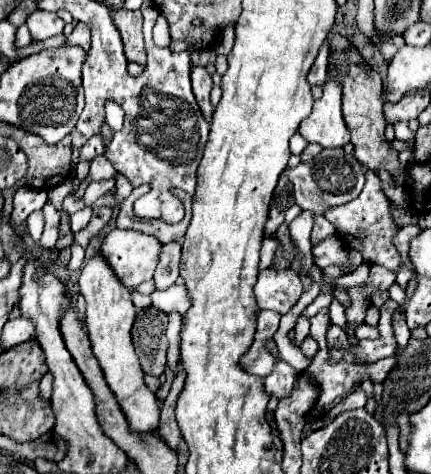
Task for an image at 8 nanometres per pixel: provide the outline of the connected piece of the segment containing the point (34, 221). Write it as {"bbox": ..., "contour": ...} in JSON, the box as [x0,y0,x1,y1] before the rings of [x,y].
{"bbox":[28,212,46,252],"contour":[[[40,212],[40,216],[28,216],[28,232],[30,232],[32,240],[36,242],[36,246],[40,248],[40,252],[46,252],[46,248],[40,244],[42,228],[44,228],[44,216],[42,216],[42,212]]]}

